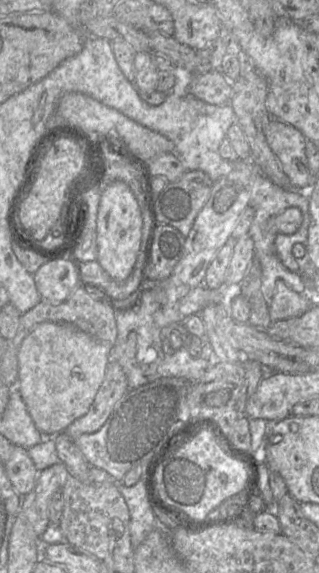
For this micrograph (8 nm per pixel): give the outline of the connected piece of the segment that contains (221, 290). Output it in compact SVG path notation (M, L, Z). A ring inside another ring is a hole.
M237 160L231 172L213 180L208 200L186 236L183 256L174 267L170 278L152 288L142 290L137 303L131 309L115 309L117 338L111 346L111 359L122 367L129 389L167 377L183 377L196 381L195 379L200 379L206 371L218 363L215 355L214 361L191 356L187 348L183 348L183 335L177 330L169 331L169 346L169 338L164 338L158 327L166 324L183 325L187 317L199 314L205 307L209 305L229 307L231 302L241 295L239 284L225 282L218 289L210 289L204 286L204 279L207 268L218 251L229 240L248 235L254 219L254 207L250 205L250 198L255 172L260 171L250 160ZM152 327L156 328L157 332L155 338L149 339L146 334ZM160 340L163 343L162 349L157 344Z

